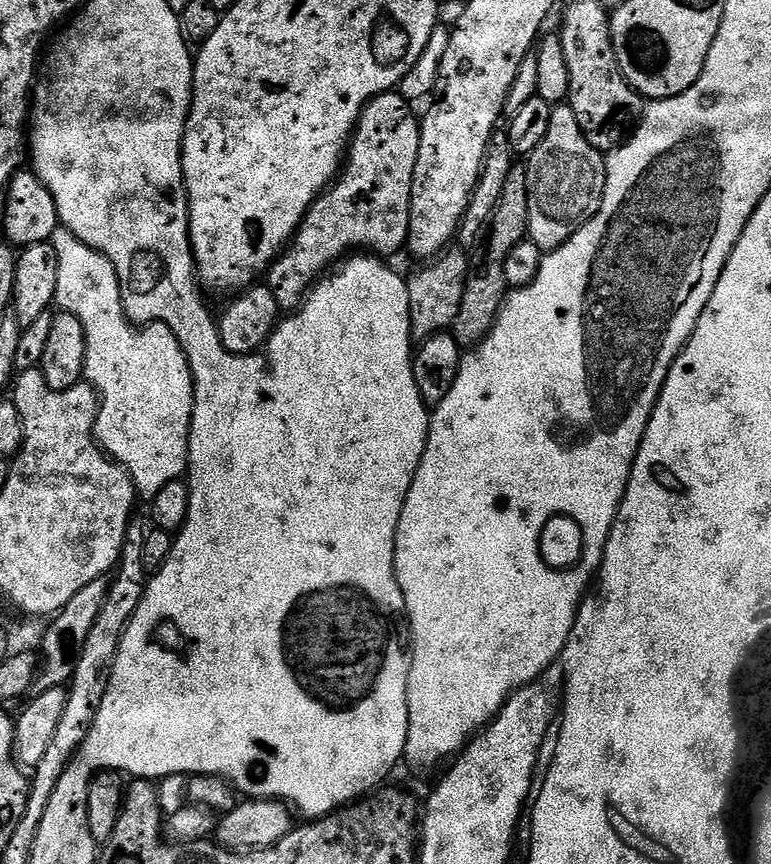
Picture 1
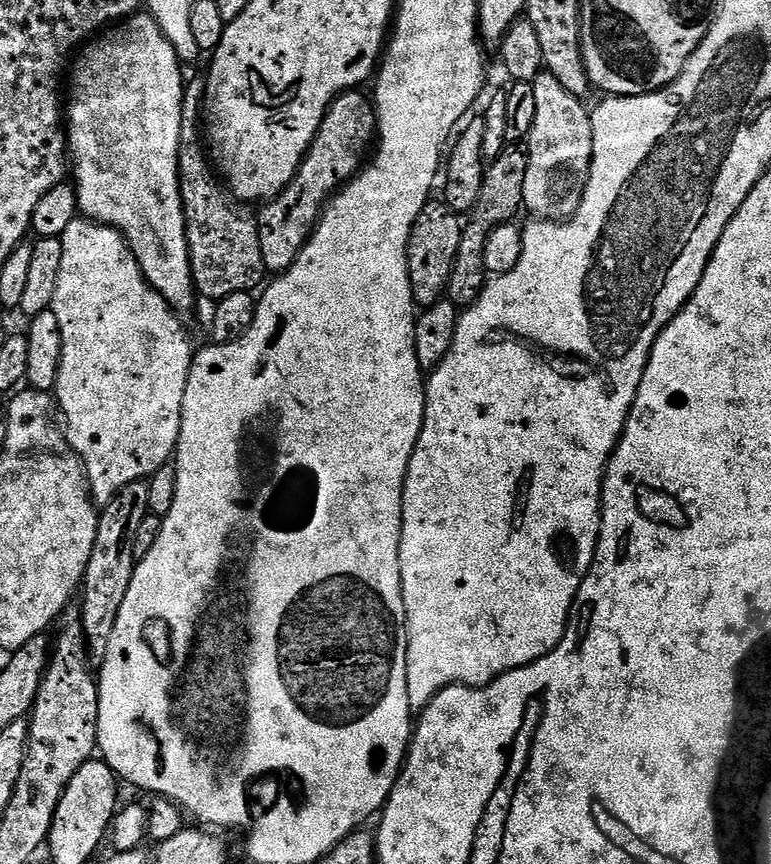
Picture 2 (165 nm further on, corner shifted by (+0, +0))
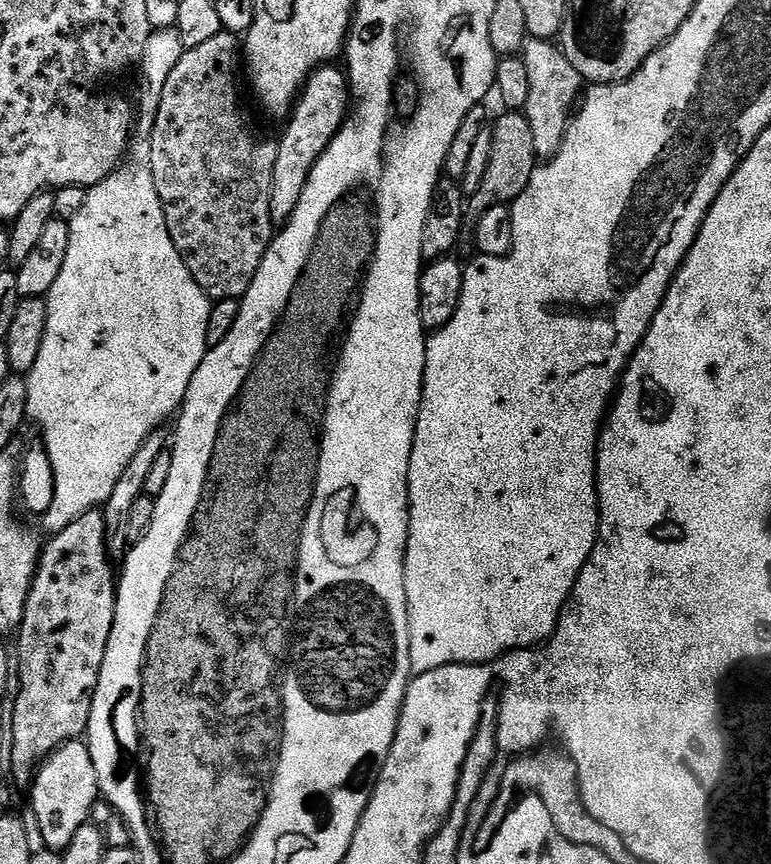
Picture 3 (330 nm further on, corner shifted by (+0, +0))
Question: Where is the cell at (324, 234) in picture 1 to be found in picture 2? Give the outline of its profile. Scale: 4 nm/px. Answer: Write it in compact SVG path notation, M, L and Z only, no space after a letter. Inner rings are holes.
M353 90L336 97L322 118L320 133L308 147L292 181L258 212L258 242L262 242L262 262L269 273L287 272L290 266L294 266L298 254L307 246L312 231L320 223L328 201L365 167L378 125L373 101L369 97L367 100L362 93Z

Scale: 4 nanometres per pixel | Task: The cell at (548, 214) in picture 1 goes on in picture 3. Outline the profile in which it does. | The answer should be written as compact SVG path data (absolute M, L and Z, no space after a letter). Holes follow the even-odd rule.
M529 39L524 45L522 58L530 74L530 98L522 112L530 122L530 130L534 130L534 150L537 157L551 158L559 151L564 136L568 133L572 103L575 102L576 95L577 100L581 95L582 81L578 70L570 66L563 47L557 46L553 41Z

